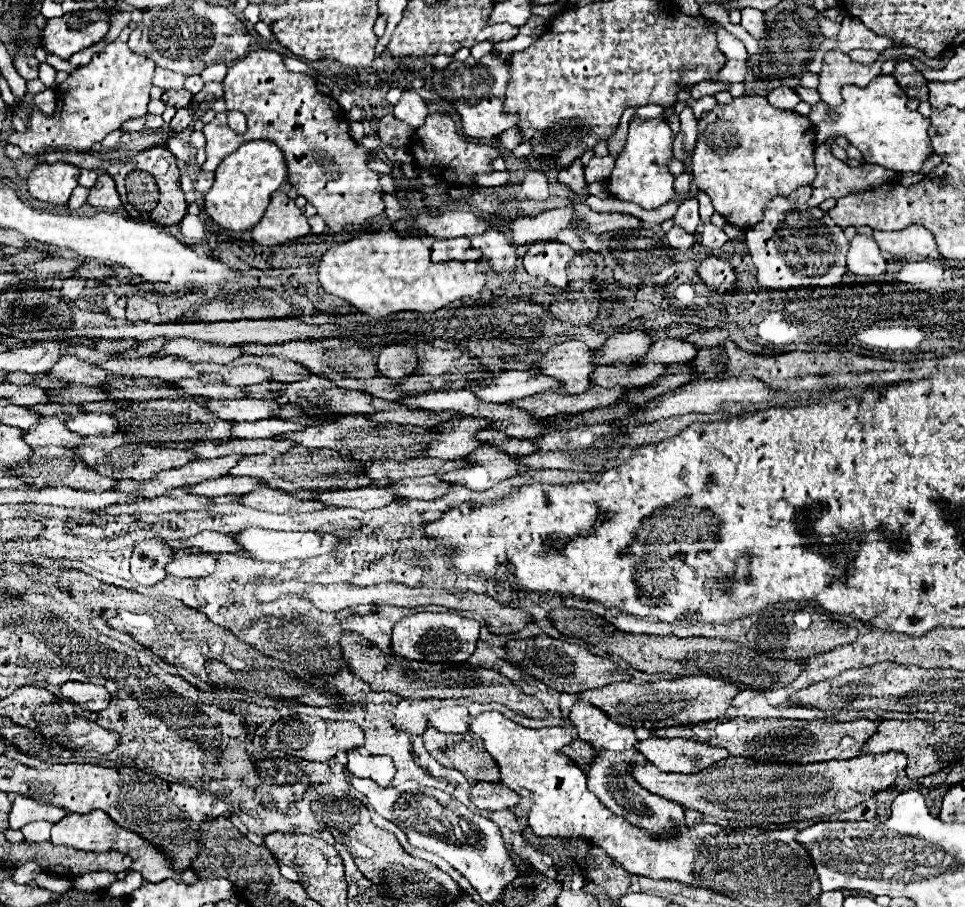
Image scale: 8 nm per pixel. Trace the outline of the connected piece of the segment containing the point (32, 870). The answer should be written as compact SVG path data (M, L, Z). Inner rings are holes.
M27 862L27 864L19 866L19 868L15 868L13 880L15 880L17 884L25 884L25 882L31 882L31 880L35 880L35 876L37 876L39 872L41 872L41 870L39 870L39 866L35 866L33 862Z

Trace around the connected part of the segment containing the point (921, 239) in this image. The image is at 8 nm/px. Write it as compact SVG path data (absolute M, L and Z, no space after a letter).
M909 226L907 230L899 230L899 232L875 230L873 238L879 244L881 252L887 254L885 258L889 262L901 262L905 260L905 254L919 254L925 258L937 248L933 234L923 226Z

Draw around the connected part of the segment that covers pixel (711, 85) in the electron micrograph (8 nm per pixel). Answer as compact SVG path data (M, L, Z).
M703 81L695 85L690 93L695 99L699 99L703 96L714 96L716 93L721 91L728 91L729 85L724 83L718 83L716 81Z

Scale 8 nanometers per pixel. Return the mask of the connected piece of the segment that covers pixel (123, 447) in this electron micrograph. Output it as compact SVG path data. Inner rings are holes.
M113 434L113 436L89 436L83 440L83 444L71 448L89 470L95 470L97 474L109 476L113 480L123 480L123 478L133 478L133 480L149 480L161 470L169 468L179 468L195 456L191 450L185 448L161 448L161 446L145 446L137 442L129 442L123 434Z

